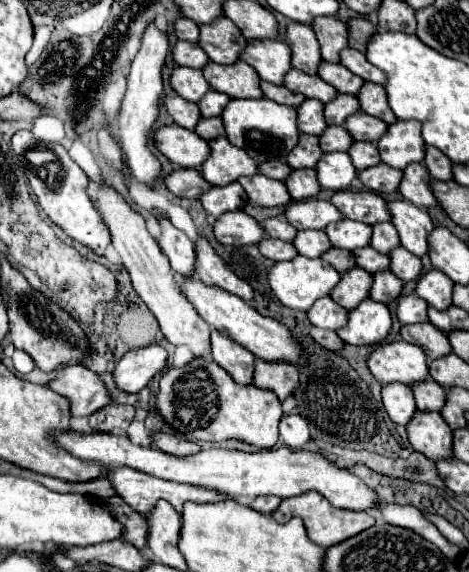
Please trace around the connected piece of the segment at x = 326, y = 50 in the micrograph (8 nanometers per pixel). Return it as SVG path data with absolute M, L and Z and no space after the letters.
M315 17L311 23L321 45L321 59L339 63L339 51L347 47L347 27L337 17Z

